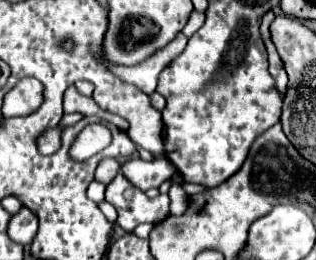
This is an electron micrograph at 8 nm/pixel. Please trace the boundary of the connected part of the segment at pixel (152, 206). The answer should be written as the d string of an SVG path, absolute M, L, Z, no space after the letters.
M117 173L117 177L107 185L105 201L109 201L119 217L117 223L123 231L133 231L141 223L161 223L170 215L169 195L149 198L143 191L133 187L123 173Z

